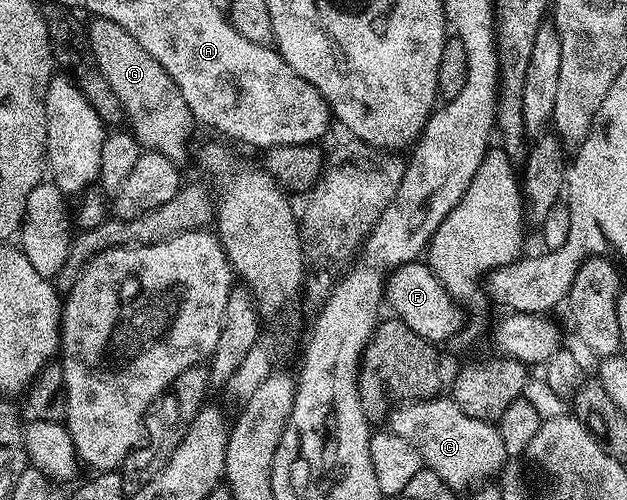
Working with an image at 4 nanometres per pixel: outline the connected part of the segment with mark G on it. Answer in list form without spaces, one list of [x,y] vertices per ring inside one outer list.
[[[91,17],[85,28],[87,42],[97,59],[97,67],[101,67],[101,75],[105,75],[105,83],[109,83],[117,99],[121,99],[126,124],[131,124],[128,125],[130,133],[144,150],[183,163],[187,157],[187,144],[191,141],[193,118],[177,83],[169,79],[165,67],[161,67],[161,63],[125,31],[125,27],[117,27],[117,23],[104,17]]]

